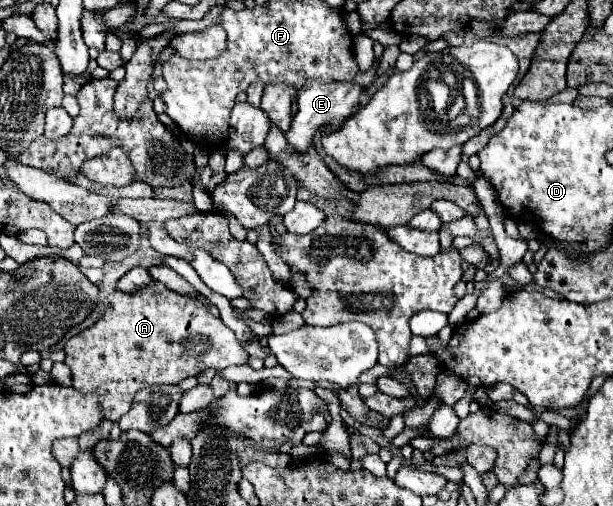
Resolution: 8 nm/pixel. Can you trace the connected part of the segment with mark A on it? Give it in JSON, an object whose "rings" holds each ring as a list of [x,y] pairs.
{"rings":[[[153,283],[151,287],[143,287],[143,291],[135,295],[123,295],[115,291],[107,299],[105,315],[83,333],[71,337],[65,343],[65,363],[73,371],[73,387],[79,393],[97,393],[99,405],[103,409],[105,419],[119,421],[133,403],[133,397],[143,387],[153,385],[171,385],[179,383],[185,377],[197,375],[203,369],[215,367],[225,369],[229,365],[247,363],[249,355],[237,341],[235,333],[219,319],[213,317],[207,307],[199,299],[187,299],[173,291],[169,291],[163,283]]]}

